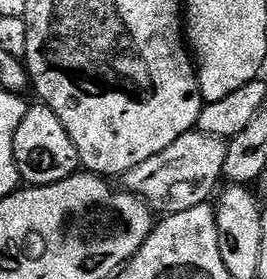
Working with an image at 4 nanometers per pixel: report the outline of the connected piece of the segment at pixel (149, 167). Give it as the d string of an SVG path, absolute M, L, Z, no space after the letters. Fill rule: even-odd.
M201 132L185 134L176 144L168 144L164 152L156 152L144 164L136 164L136 168L121 175L121 185L129 194L143 198L159 215L188 212L188 208L207 205L215 197L218 182L223 181L226 148L227 143L216 136Z

